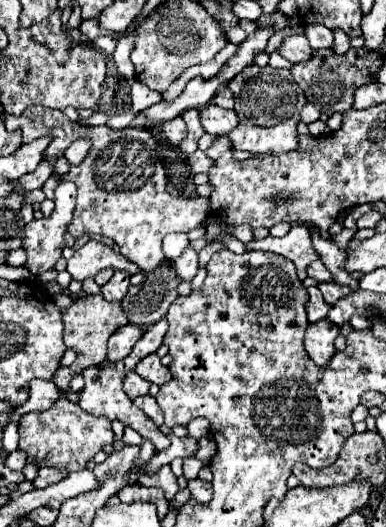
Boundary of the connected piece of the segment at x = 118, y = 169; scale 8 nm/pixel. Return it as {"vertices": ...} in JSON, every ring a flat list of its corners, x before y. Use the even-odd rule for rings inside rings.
{"vertices":[[28,107,22,113,20,131,36,131,36,135,52,133,52,143,46,149,44,159,48,163,56,163,58,155,76,141,76,139,90,139,92,149,88,151,86,159,80,165,72,165,70,173,62,179,76,183,78,197,72,225,68,233,74,237,86,235,106,235,114,239,120,247,120,253,136,263,144,273,150,273,164,261,162,253,162,237,174,231,190,231,198,227,210,215,210,201,204,197,196,199,182,199,172,197,166,191,166,171,162,161,156,153,158,141,148,129,108,129,102,127,80,127,58,109,44,109,44,107]]}

